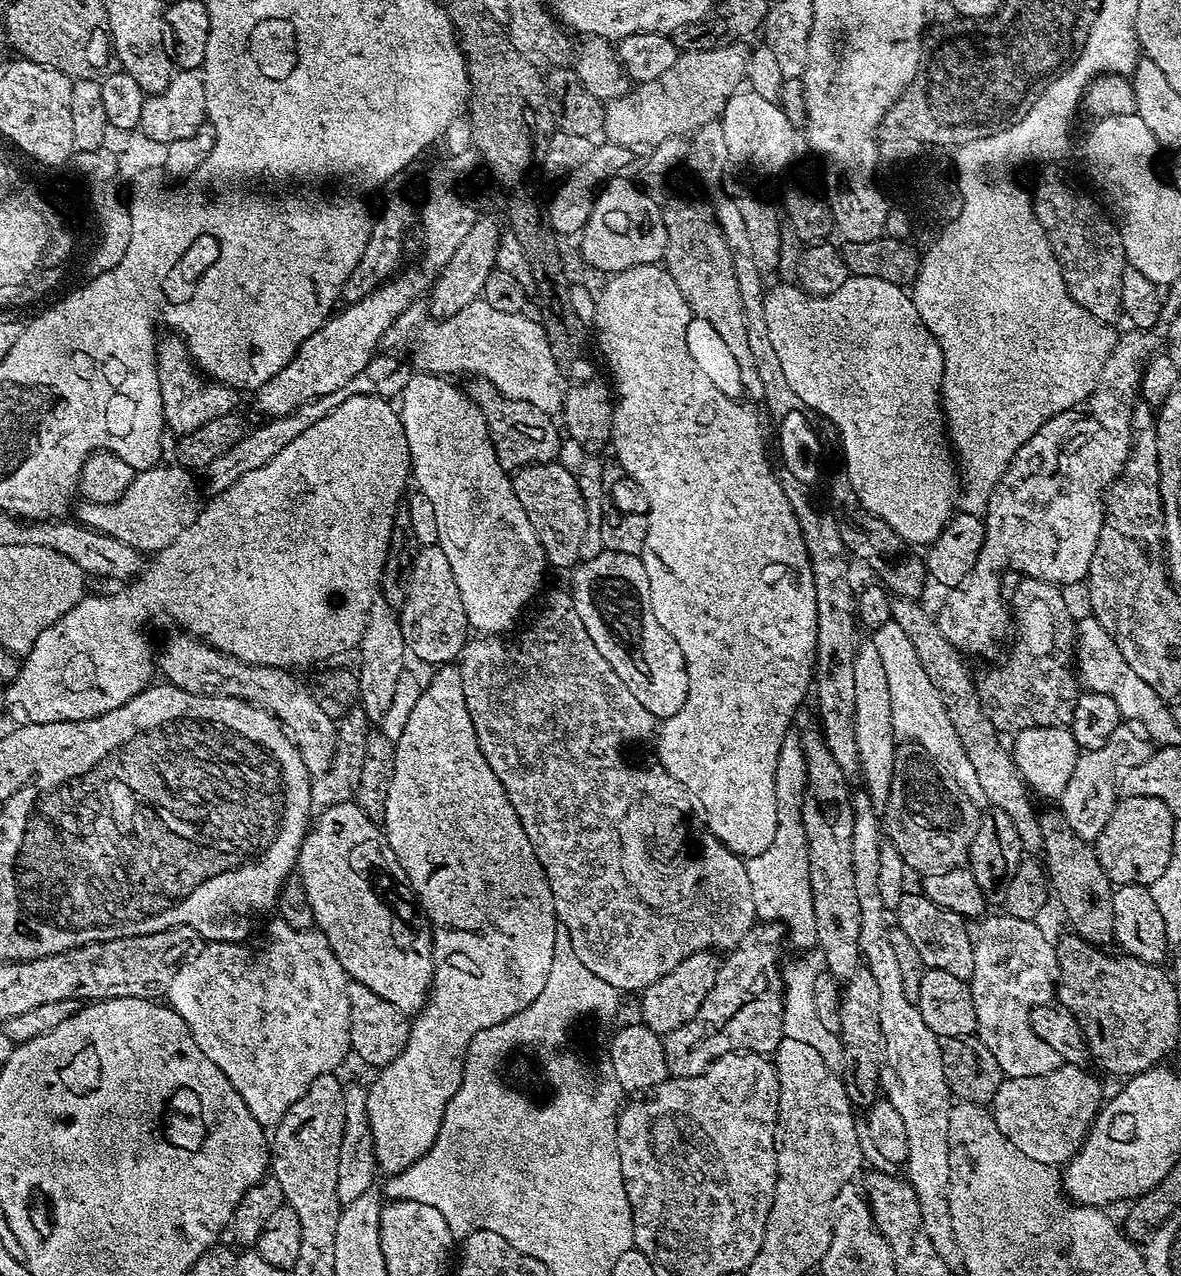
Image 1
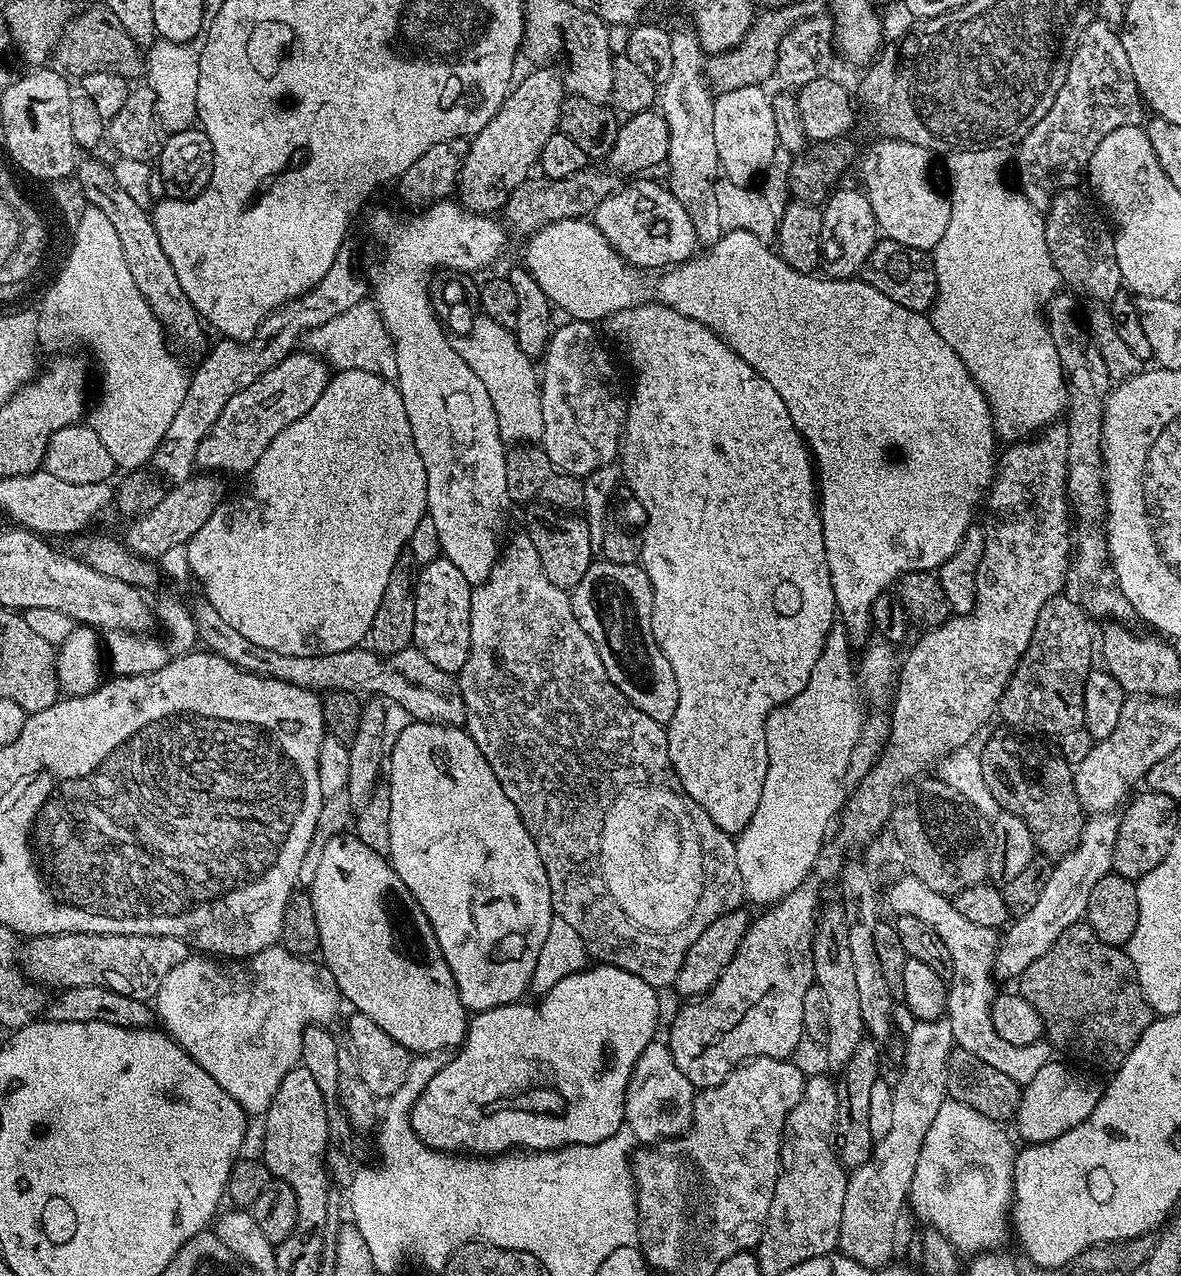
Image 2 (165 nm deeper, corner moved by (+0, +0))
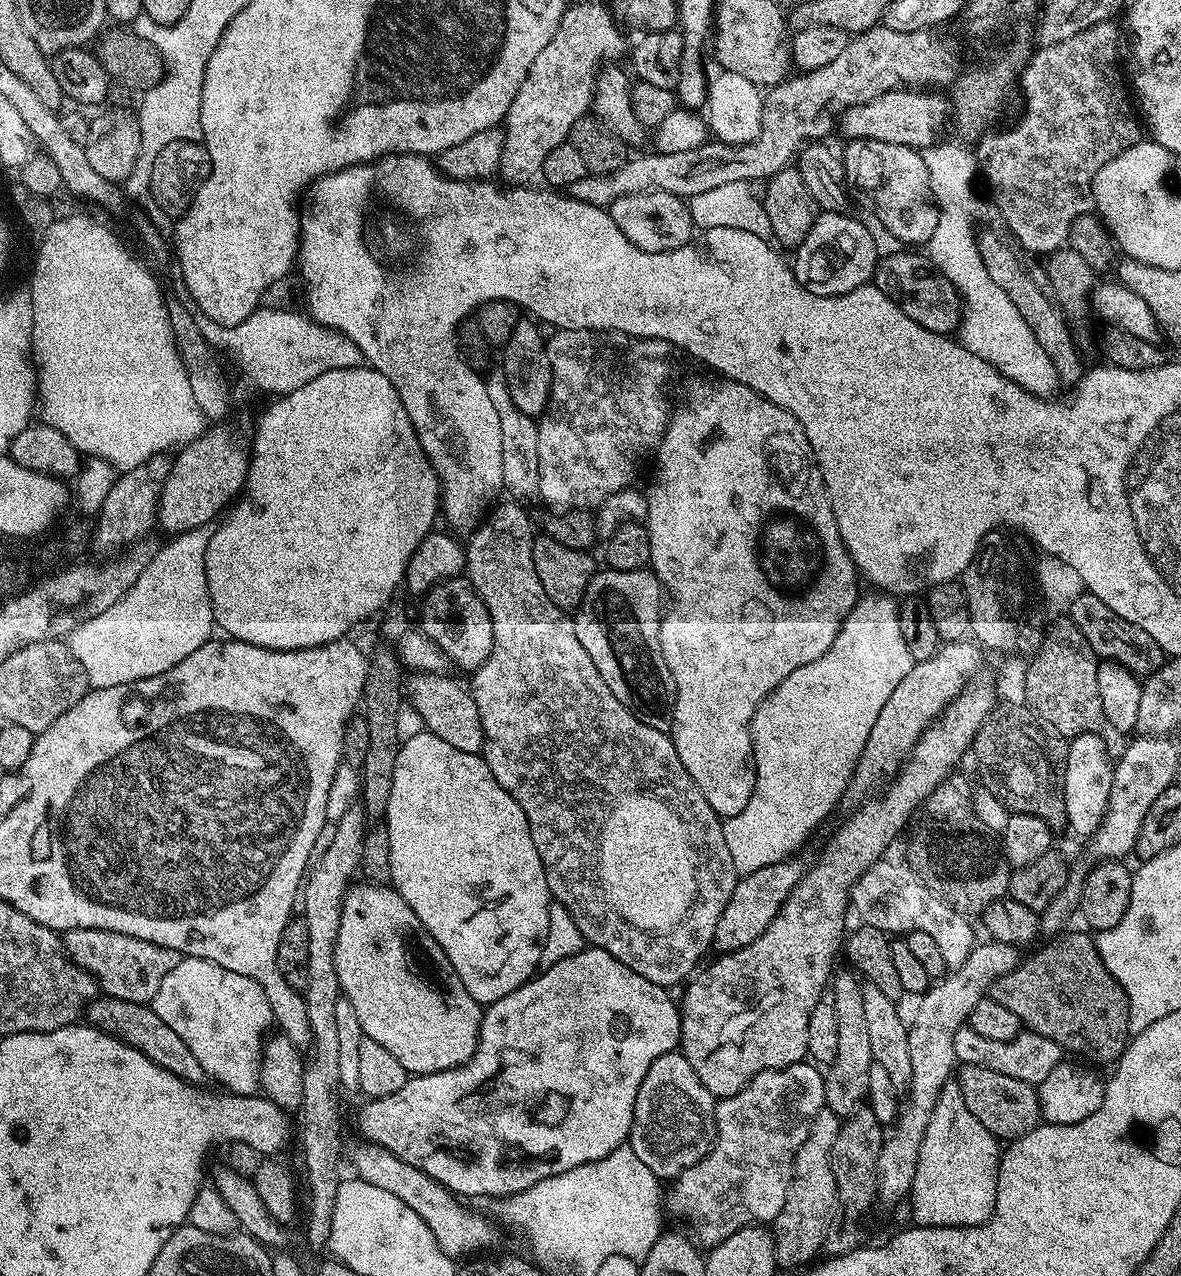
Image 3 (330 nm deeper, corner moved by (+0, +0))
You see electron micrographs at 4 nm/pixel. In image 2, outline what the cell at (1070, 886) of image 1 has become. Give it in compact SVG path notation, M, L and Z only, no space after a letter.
M1012 730L1003 731L994 733L984 748L979 749L982 778L990 794L994 794L994 802L998 802L1001 810L1026 822L1037 853L1049 858L1070 854L1080 845L1086 823L1086 813L1078 802L1072 781L1073 765L1059 751L1052 749L1051 752L1046 745L1035 744L1032 741L1035 739L1025 738Z

